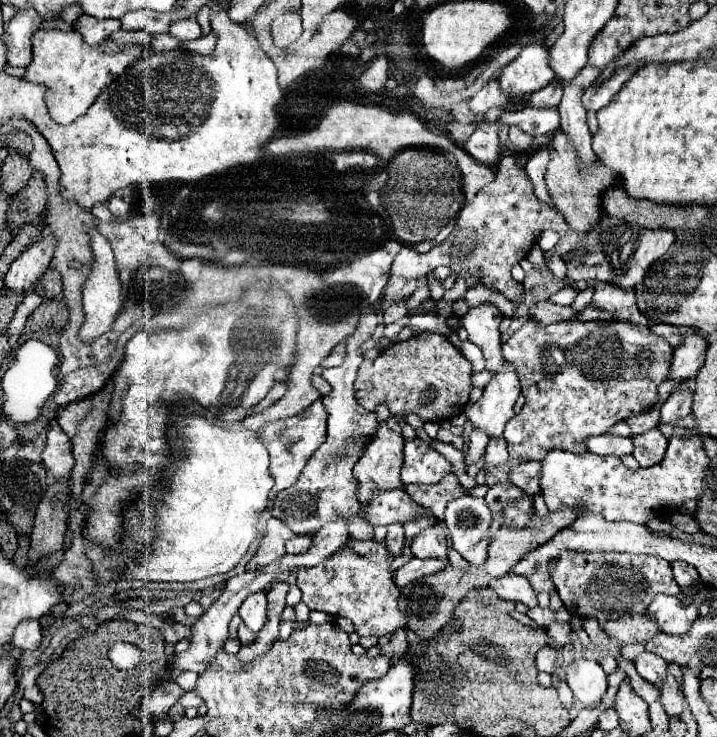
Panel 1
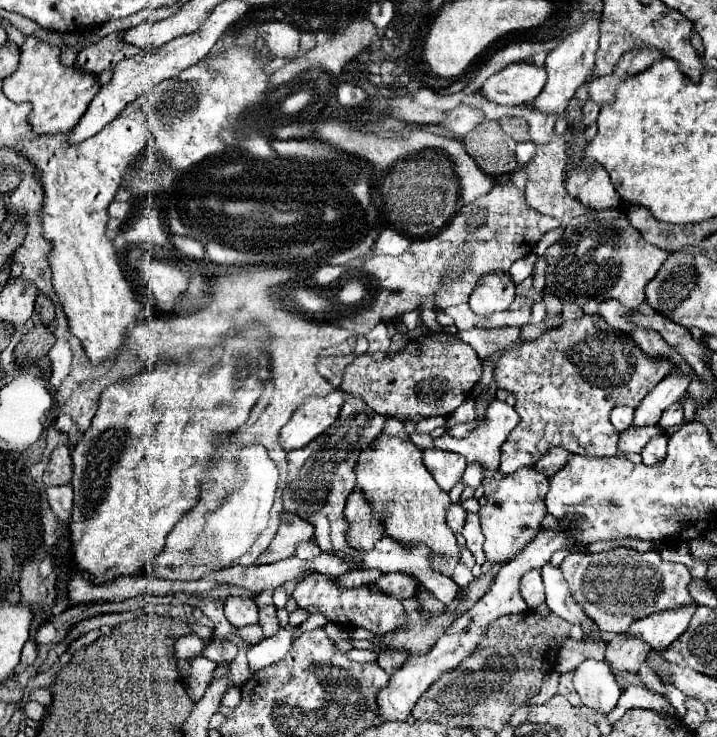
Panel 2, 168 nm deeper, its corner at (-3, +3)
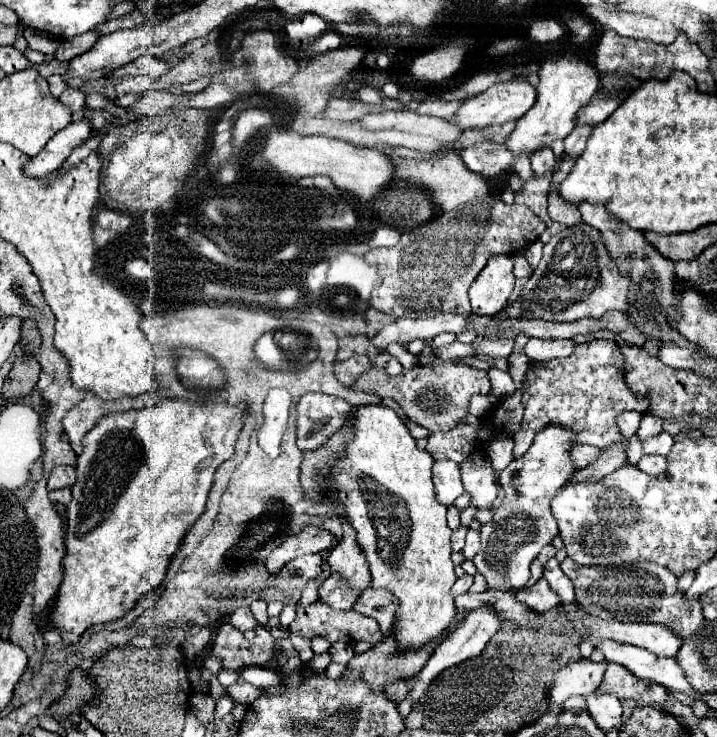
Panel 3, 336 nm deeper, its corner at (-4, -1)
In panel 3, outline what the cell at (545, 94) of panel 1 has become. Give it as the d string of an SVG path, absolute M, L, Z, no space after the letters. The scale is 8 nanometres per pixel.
M547 146L547 148L539 148L531 154L531 166L535 170L535 176L541 176L545 172L551 172L555 170L557 166L557 158L553 154L553 150Z

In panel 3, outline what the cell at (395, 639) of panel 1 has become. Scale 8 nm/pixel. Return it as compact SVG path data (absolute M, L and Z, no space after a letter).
M395 680L395 682L389 682L385 686L385 694L393 700L393 702L401 702L405 696L407 696L407 682L405 680Z

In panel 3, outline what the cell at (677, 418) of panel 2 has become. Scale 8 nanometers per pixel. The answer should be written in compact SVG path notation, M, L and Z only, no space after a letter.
M643 414L641 428L639 428L637 436L639 436L641 440L645 440L645 438L655 436L655 434L659 434L659 432L663 432L663 418L653 416L653 414Z

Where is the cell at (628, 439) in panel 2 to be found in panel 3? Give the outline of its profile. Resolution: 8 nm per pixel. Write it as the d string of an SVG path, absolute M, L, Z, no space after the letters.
M661 432L657 436L651 436L647 440L643 440L643 454L661 454L667 456L671 446L673 446L673 436L667 432Z

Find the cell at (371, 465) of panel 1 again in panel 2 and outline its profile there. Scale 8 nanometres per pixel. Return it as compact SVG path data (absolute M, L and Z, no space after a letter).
M354 490L348 496L344 516L348 522L346 540L352 548L358 548L360 552L368 552L382 538L382 524L372 518L372 508L364 500L360 490Z

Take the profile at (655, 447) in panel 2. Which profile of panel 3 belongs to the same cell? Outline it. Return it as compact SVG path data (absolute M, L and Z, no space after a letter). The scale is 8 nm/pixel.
M643 456L637 468L643 470L645 474L659 476L659 474L663 474L665 468L667 468L667 458L665 458L665 456Z

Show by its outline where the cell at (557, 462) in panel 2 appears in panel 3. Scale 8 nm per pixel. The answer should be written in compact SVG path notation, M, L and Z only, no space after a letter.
M583 444L583 446L575 446L573 450L571 450L571 460L573 460L573 466L575 466L575 470L581 470L581 468L585 468L587 464L591 464L591 460L595 460L595 456L599 456L599 448L593 448L593 446L587 446L587 444Z

